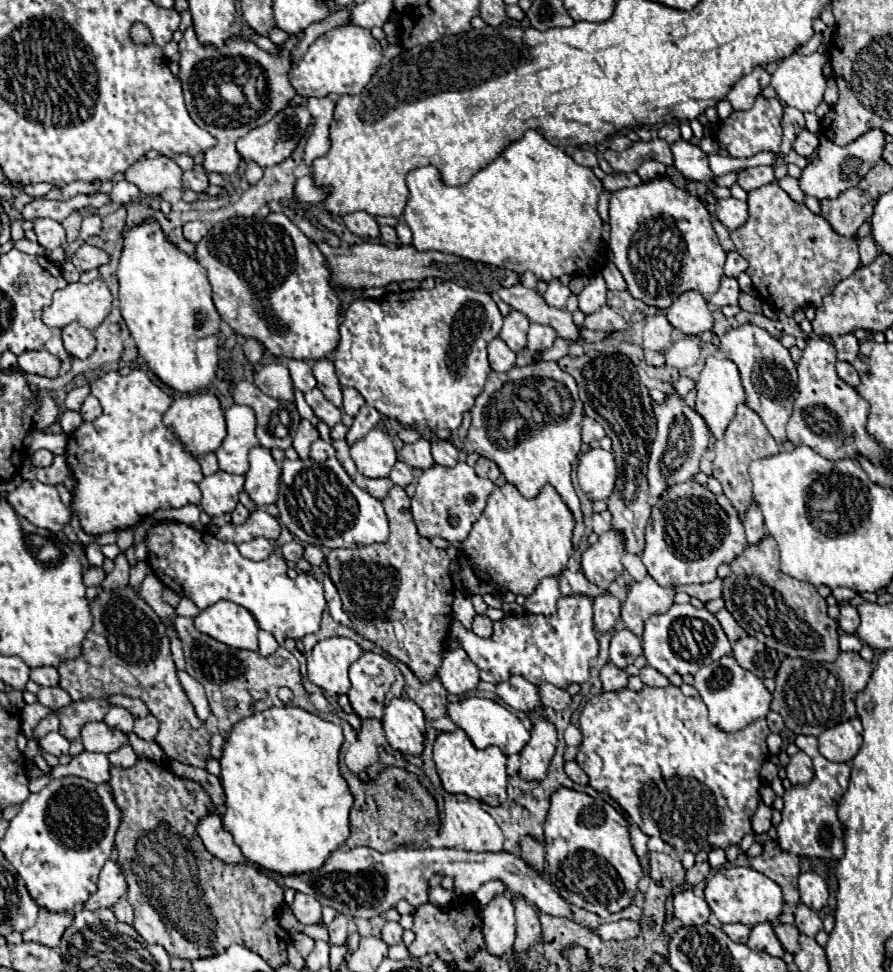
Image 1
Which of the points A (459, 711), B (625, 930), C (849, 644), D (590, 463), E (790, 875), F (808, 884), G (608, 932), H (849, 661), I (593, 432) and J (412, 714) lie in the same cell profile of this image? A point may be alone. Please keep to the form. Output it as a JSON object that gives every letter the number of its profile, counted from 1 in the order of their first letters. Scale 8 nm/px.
{"A":1,"B":2,"C":3,"D":4,"E":5,"F":6,"G":2,"H":7,"I":8,"J":9}

